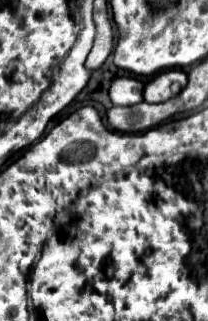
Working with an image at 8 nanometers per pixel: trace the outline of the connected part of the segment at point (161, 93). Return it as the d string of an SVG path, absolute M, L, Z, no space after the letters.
M165 70L145 84L143 98L147 102L165 102L177 96L187 86L187 74L183 70Z

